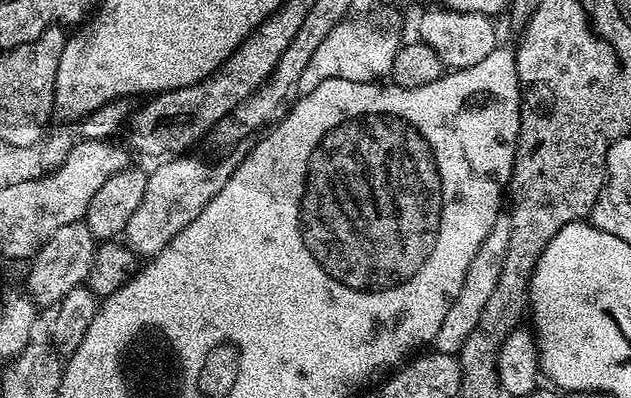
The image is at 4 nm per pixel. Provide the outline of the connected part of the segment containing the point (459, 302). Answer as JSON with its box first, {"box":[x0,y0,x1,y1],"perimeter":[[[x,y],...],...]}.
{"box":[433,215,511,354],"perimeter":[[[500,215],[497,223],[493,223],[493,231],[485,237],[485,243],[477,249],[477,255],[473,257],[473,263],[469,265],[469,271],[465,275],[465,283],[461,287],[461,295],[453,299],[453,307],[445,314],[441,327],[437,331],[433,342],[434,352],[458,354],[459,348],[469,339],[469,331],[477,327],[477,319],[481,319],[481,311],[488,301],[489,295],[497,287],[497,279],[501,275],[501,263],[505,263],[505,250],[509,248],[509,231],[511,230],[510,220]]]}

